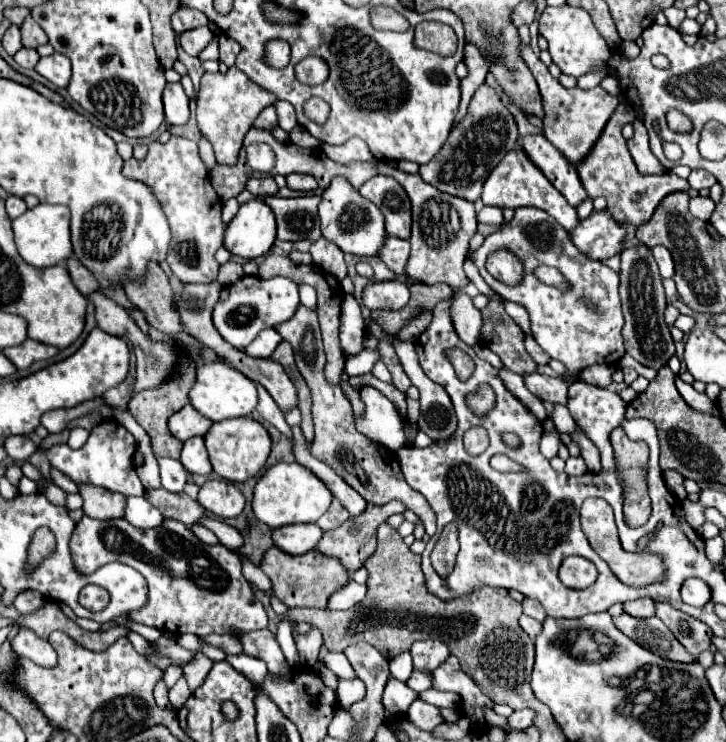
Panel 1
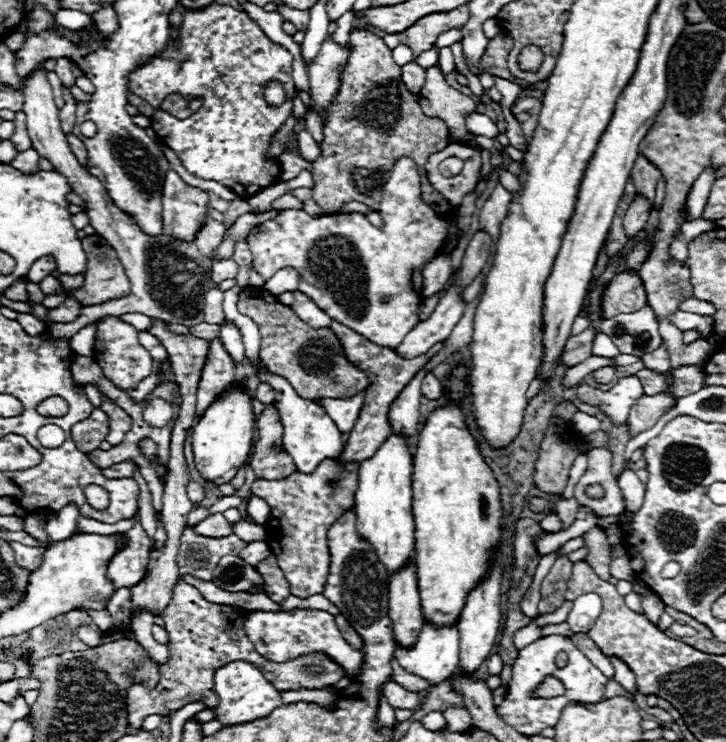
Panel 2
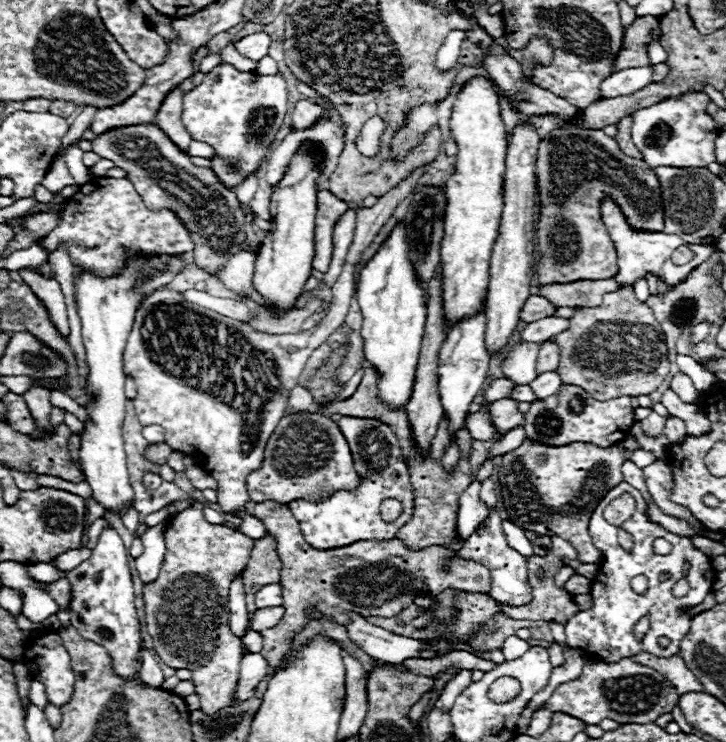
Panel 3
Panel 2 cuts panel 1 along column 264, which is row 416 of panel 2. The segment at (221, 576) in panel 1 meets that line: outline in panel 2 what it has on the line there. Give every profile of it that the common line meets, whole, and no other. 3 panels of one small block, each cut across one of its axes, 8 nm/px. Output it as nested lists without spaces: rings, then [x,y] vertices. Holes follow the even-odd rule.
[[[636,376],[622,378],[610,392],[603,392],[587,384],[578,386],[576,395],[584,402],[604,410],[614,422],[624,422],[630,414],[630,406],[644,394]]]

